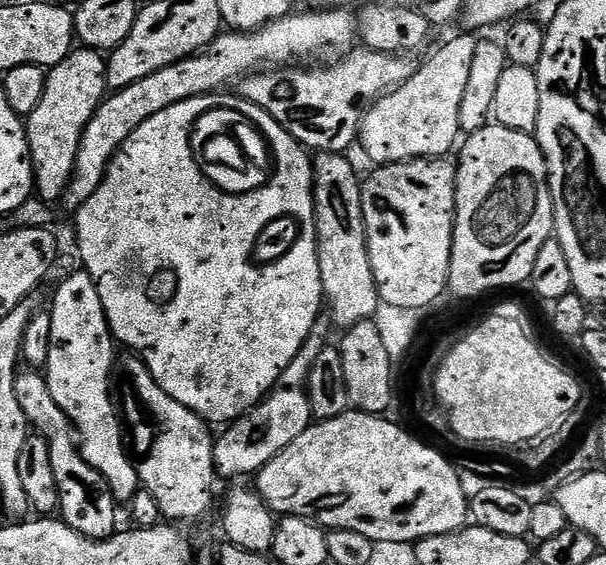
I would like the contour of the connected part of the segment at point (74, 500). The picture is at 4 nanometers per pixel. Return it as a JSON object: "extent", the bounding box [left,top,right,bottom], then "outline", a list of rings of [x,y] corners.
{"extent":[16,370,119,540],"outline":[[[38,370],[19,371],[16,378],[16,398],[20,402],[20,410],[24,410],[27,425],[32,426],[33,431],[43,436],[50,444],[52,474],[56,474],[60,519],[72,530],[76,530],[81,536],[87,536],[90,540],[106,540],[114,535],[119,524],[110,481],[82,457],[82,449],[76,439],[74,426],[64,414],[64,410],[56,406],[56,398],[52,398],[52,390],[48,390],[45,375]]]}

